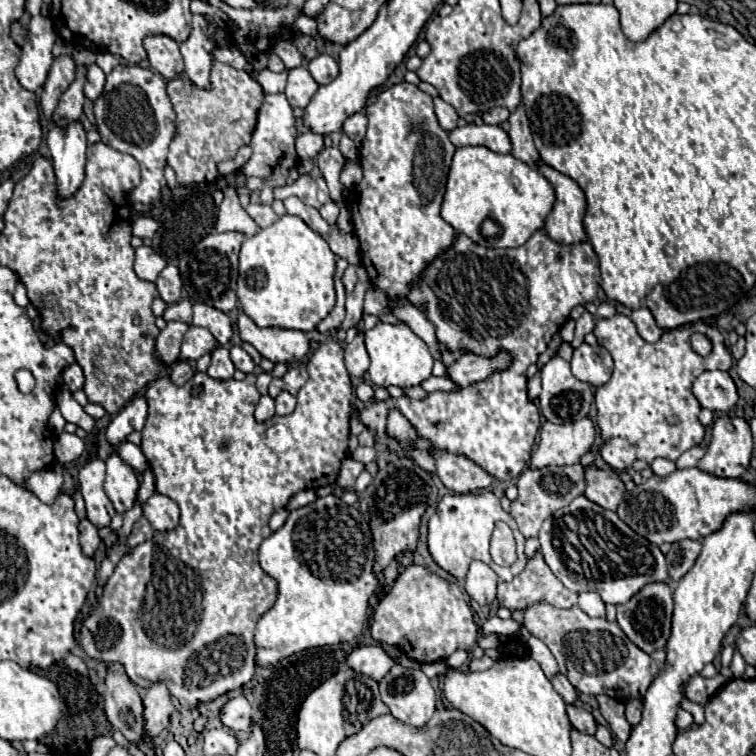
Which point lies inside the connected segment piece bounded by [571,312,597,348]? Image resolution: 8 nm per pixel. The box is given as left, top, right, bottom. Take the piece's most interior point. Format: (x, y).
(587, 322)

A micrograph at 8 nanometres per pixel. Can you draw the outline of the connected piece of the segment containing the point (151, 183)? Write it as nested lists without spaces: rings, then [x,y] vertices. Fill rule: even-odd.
[[[139,64],[115,66],[111,70],[111,74],[107,74],[107,84],[105,84],[103,94],[95,100],[95,120],[97,120],[97,128],[99,128],[103,142],[119,152],[131,154],[141,166],[141,184],[129,192],[129,200],[141,202],[141,204],[151,204],[153,200],[157,200],[161,196],[161,188],[165,184],[163,170],[167,166],[167,148],[175,134],[175,112],[167,98],[163,76],[157,72],[151,72],[149,68],[143,68]]]

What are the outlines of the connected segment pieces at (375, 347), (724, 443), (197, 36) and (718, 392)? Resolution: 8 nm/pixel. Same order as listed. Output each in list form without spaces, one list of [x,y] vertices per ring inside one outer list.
[[[379,322],[375,328],[365,332],[365,346],[371,358],[369,366],[369,378],[373,384],[389,388],[389,386],[399,386],[399,388],[413,388],[421,386],[423,380],[431,376],[433,368],[433,356],[429,354],[427,344],[411,332],[409,326],[405,324],[385,324]]]
[[[719,416],[711,428],[707,454],[697,468],[717,478],[741,478],[753,454],[751,428],[743,418]]]
[[[193,16],[193,32],[191,36],[179,44],[179,50],[185,60],[185,74],[189,80],[199,86],[209,86],[209,68],[211,68],[211,50],[215,42],[211,40],[211,28],[203,20],[203,16]]]
[[[703,372],[693,382],[693,394],[699,404],[713,412],[727,412],[737,404],[737,388],[729,372]]]

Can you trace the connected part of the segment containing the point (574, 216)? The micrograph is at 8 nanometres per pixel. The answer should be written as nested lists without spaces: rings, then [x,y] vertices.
[[[539,164],[539,172],[553,184],[555,188],[555,206],[545,220],[545,232],[557,244],[569,246],[587,242],[587,232],[583,226],[583,216],[587,210],[587,200],[583,190],[569,176],[553,170],[551,166]]]

